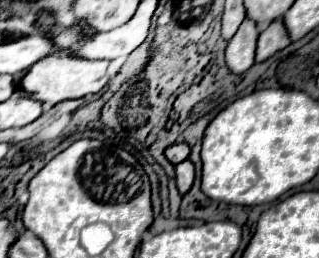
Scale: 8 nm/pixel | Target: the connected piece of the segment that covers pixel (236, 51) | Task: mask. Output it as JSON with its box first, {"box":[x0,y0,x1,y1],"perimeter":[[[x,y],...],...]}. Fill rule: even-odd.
{"box":[225,17,259,73],"perimeter":[[[245,17],[245,21],[229,41],[225,51],[225,61],[233,73],[243,73],[255,63],[257,37],[259,37],[259,27],[253,25],[249,17]]]}

